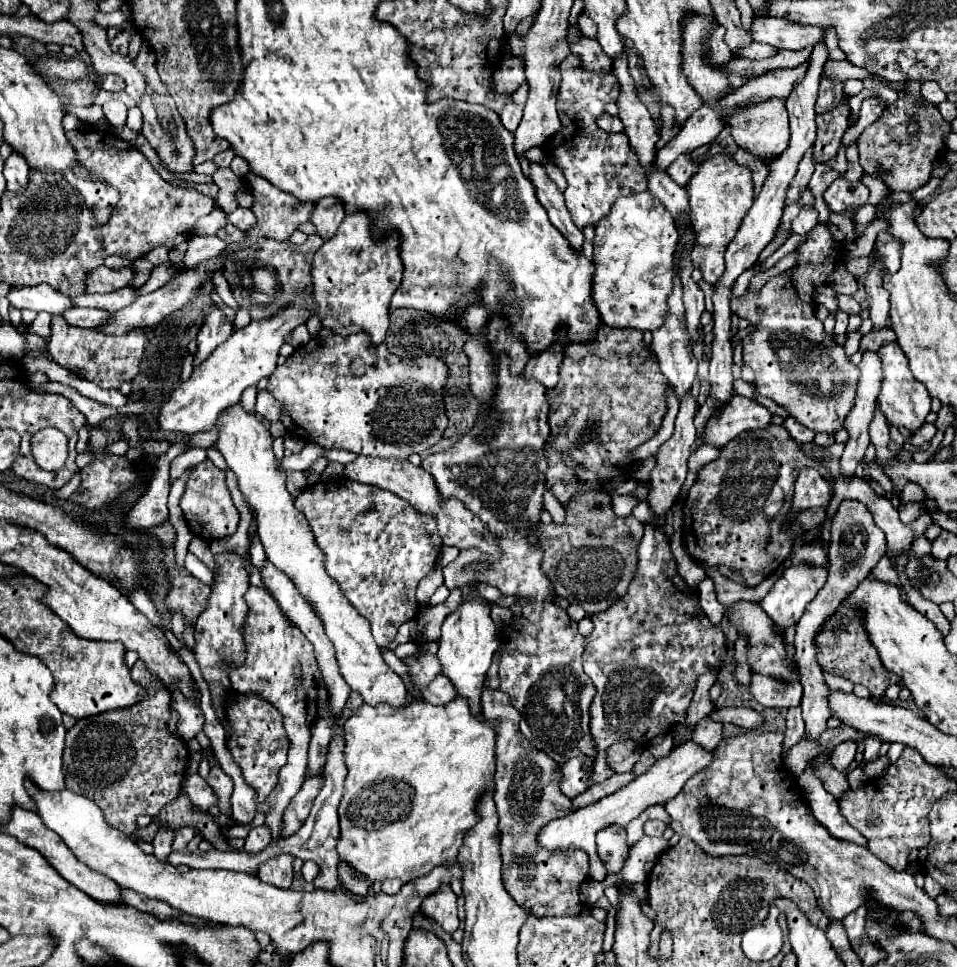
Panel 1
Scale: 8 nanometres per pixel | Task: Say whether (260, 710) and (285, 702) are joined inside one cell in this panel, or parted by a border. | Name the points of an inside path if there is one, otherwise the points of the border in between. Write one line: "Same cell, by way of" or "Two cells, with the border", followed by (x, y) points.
Two cells, with the border (233, 691), (260, 697), (262, 700), (270, 702), (272, 706), (275, 706), (282, 713), (283, 725), (290, 739), (287, 759)

